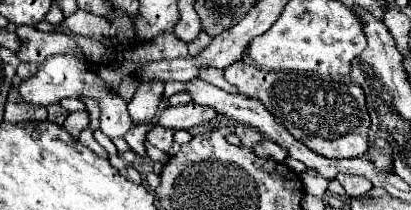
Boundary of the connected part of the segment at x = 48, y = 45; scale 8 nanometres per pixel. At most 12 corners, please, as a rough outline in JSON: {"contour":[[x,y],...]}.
{"contour":[[16,28],[22,40],[18,58],[44,62],[52,54],[80,55],[72,38],[63,33]]}

